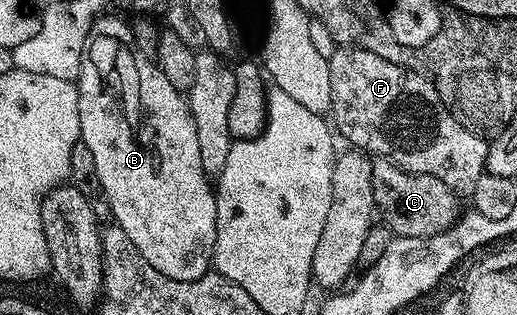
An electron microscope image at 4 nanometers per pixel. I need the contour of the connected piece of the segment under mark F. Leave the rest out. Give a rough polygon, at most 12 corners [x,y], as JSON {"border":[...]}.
{"border":[[329,51],[333,129],[459,196],[487,139],[425,74]]}

